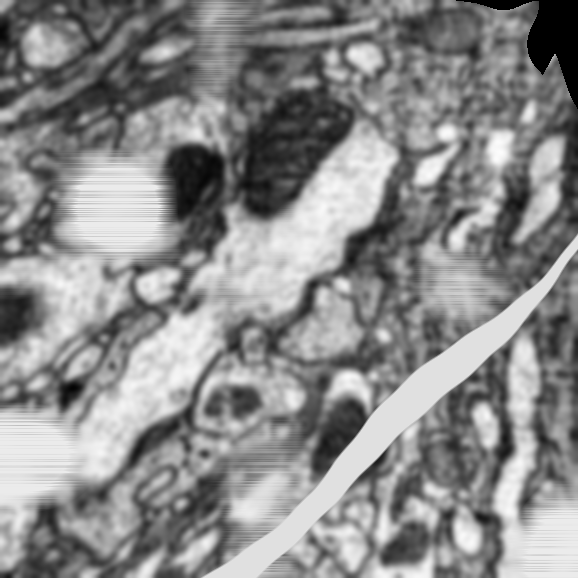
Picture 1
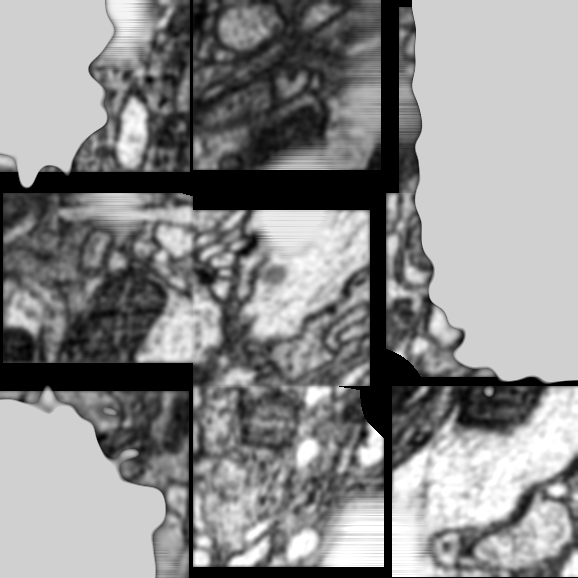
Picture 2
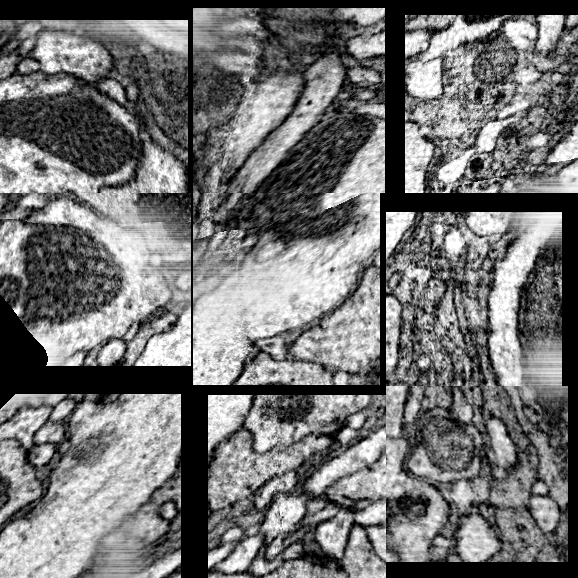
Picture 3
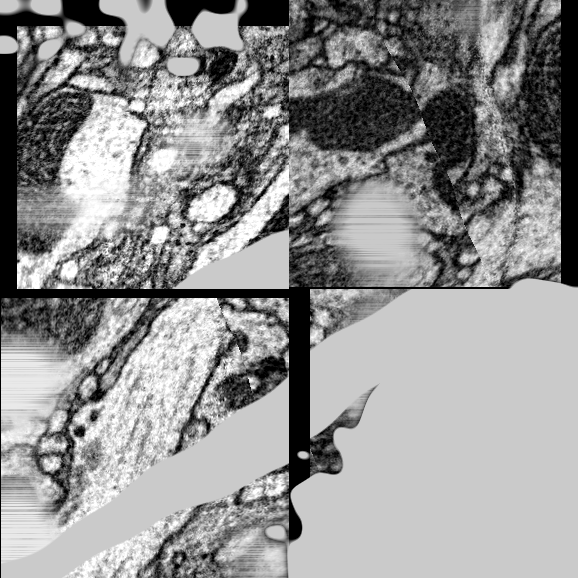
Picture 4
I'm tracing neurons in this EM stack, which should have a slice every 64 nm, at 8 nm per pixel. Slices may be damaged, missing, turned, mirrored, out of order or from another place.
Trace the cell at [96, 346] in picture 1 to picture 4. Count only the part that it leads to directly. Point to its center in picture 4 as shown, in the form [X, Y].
[89, 388]

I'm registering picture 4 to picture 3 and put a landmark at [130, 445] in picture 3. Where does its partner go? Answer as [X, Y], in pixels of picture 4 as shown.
[124, 447]

